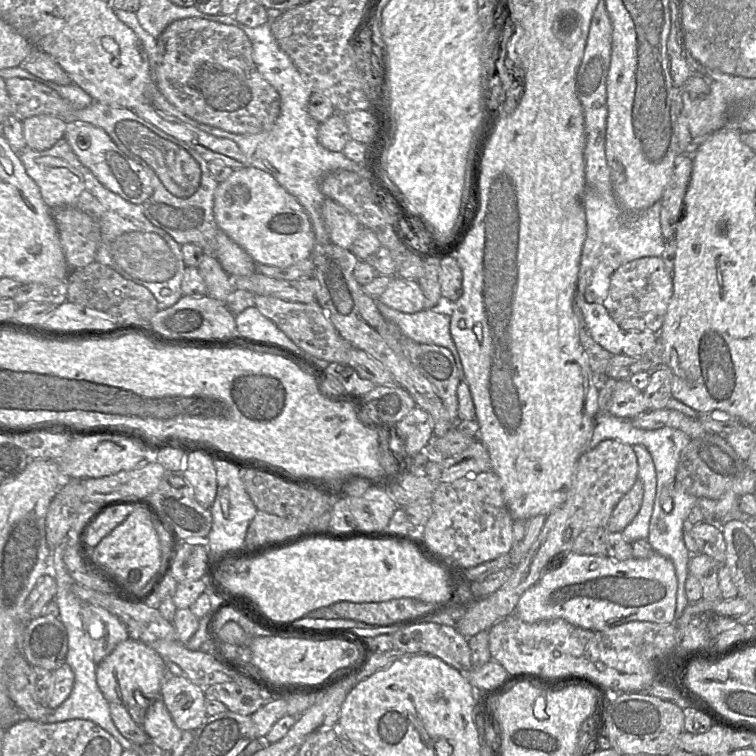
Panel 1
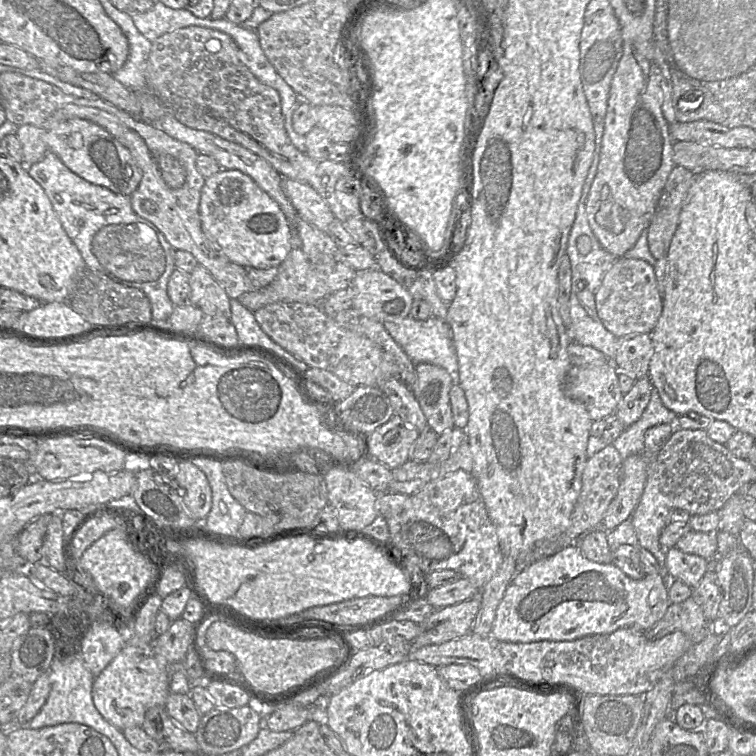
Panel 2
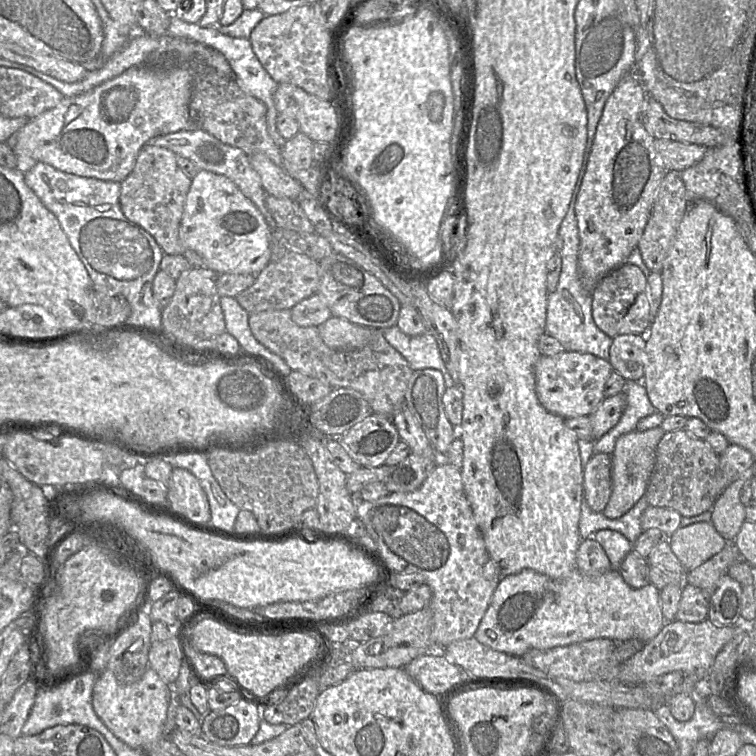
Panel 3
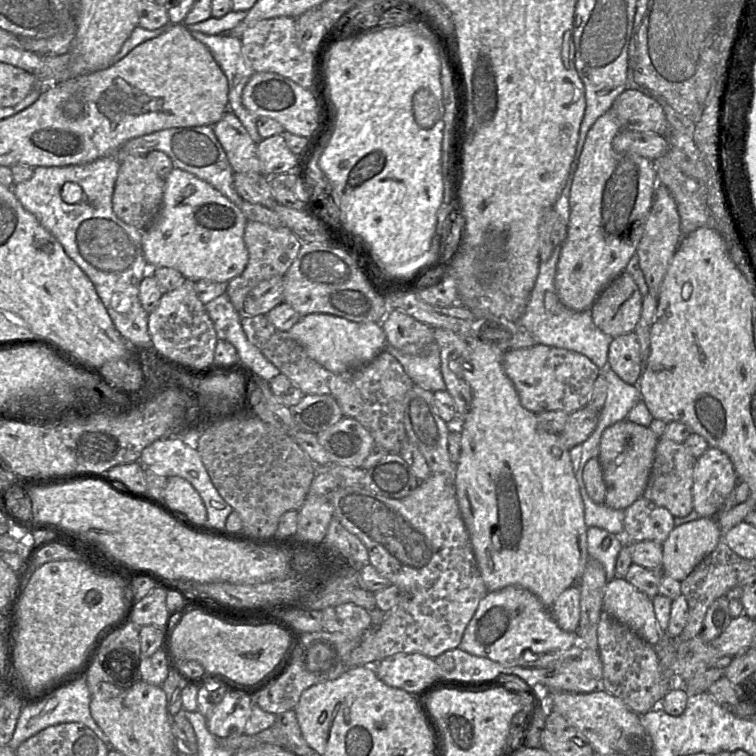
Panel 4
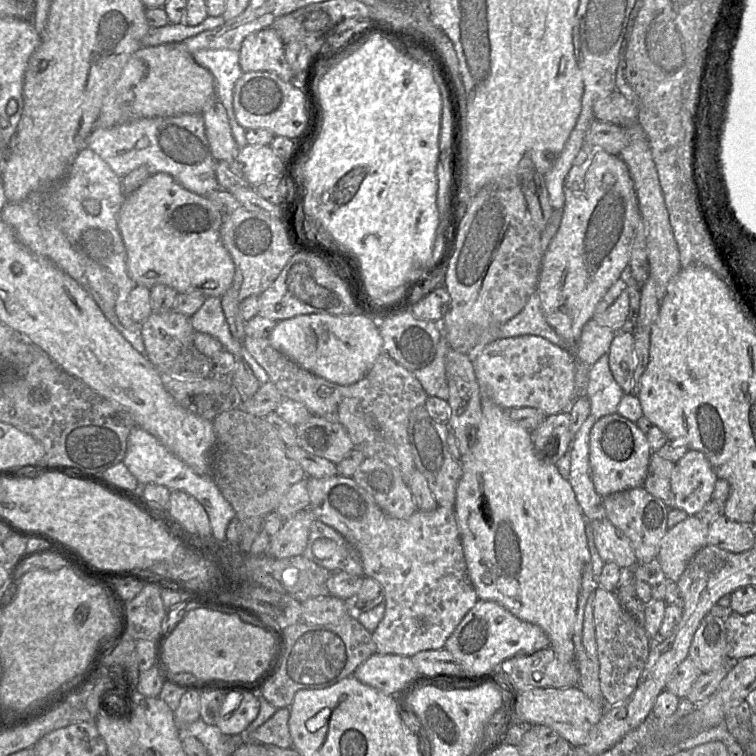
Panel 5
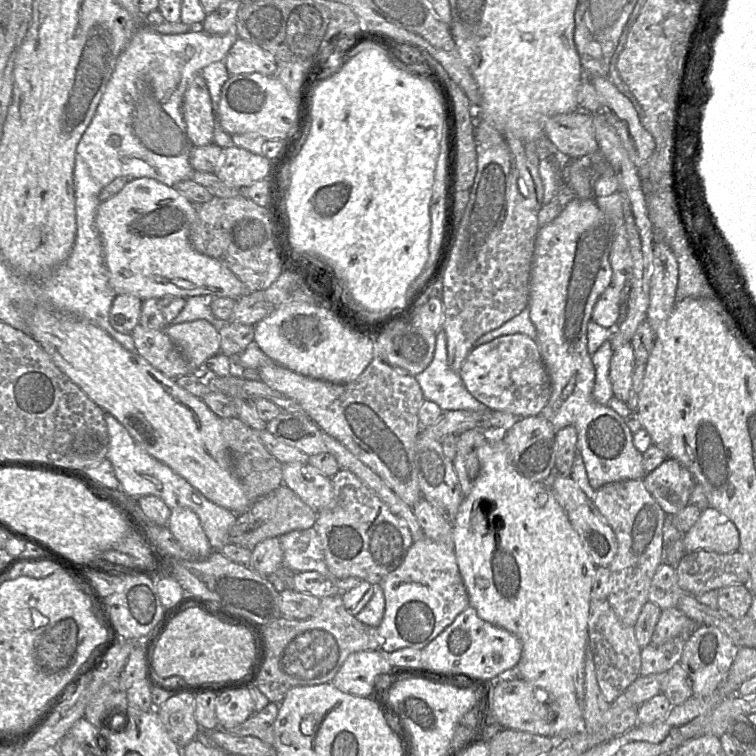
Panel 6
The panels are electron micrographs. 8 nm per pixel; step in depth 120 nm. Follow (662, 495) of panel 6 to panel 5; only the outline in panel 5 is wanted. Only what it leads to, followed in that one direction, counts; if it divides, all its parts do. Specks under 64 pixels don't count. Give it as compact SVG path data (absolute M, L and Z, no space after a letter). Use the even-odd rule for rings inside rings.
M689 450L676 463L671 475L674 507L696 515L712 499L718 480L705 455Z

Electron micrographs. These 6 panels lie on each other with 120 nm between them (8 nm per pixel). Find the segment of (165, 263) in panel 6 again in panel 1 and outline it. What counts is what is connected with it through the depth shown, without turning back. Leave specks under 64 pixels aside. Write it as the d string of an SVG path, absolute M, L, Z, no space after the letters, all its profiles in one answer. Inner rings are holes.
M255 167L234 169L214 194L219 230L241 246L256 263L288 267L310 258L315 235L305 208L269 173Z

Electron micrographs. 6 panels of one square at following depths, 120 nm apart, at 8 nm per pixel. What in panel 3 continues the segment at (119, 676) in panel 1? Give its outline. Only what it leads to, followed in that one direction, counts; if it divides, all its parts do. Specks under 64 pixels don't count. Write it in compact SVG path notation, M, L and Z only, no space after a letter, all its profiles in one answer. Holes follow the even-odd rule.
M148 667L142 676L131 684L123 684L108 669L97 674L92 692L92 706L107 728L129 747L144 752L165 736L165 722L172 685L165 683Z

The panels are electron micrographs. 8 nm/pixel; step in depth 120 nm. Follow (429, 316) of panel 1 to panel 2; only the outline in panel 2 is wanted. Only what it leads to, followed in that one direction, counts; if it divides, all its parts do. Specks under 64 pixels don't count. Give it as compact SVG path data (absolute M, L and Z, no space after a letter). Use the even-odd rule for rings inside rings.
M407 316L400 322L383 322L385 329L415 363L429 363L444 368L451 376L453 385L459 384L459 365L453 343L450 325L445 320L431 316L426 320L416 320Z

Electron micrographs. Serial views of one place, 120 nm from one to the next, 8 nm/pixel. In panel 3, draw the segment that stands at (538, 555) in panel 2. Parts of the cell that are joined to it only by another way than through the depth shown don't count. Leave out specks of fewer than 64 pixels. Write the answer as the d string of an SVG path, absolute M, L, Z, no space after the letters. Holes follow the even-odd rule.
M595 453L584 470L584 497L590 508L603 513L612 493L612 458Z

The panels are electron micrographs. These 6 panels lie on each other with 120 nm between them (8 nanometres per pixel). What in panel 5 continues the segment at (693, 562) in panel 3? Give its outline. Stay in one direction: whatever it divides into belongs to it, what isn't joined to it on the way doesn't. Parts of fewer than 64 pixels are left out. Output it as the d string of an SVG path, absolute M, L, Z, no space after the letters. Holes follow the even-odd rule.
M694 515L667 530L656 558L668 580L679 580L690 559L707 545L707 535L708 524Z

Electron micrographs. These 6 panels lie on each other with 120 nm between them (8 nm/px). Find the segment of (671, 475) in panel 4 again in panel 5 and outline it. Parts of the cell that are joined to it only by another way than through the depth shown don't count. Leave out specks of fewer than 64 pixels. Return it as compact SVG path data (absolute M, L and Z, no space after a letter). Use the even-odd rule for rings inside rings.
M653 453L643 487L653 496L661 499L669 508L674 507L674 494L671 490L671 475L675 463Z

